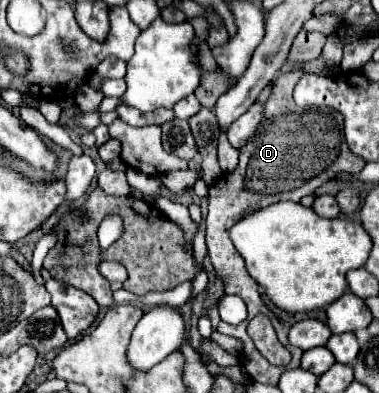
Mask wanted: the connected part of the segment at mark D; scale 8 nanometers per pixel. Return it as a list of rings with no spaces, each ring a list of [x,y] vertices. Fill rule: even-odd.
[[[298,72],[280,74],[276,78],[274,90],[272,90],[270,98],[266,100],[266,112],[274,112],[274,114],[264,116],[256,134],[242,148],[238,168],[230,174],[222,174],[210,186],[210,204],[208,204],[208,216],[206,216],[208,256],[212,260],[214,272],[218,274],[218,278],[224,284],[224,292],[236,294],[246,302],[248,320],[254,318],[256,314],[266,314],[272,320],[272,326],[276,328],[280,342],[286,344],[286,348],[292,352],[290,368],[298,368],[302,350],[296,348],[296,352],[294,352],[282,324],[264,306],[260,292],[258,292],[258,284],[246,272],[244,260],[232,246],[228,232],[240,218],[244,218],[246,214],[250,214],[258,208],[264,208],[272,202],[280,202],[280,200],[300,202],[302,196],[312,194],[318,186],[332,180],[336,176],[336,172],[340,172],[340,170],[346,170],[350,174],[358,174],[362,170],[360,156],[352,154],[344,140],[342,116],[338,112],[322,110],[322,108],[302,110],[294,104],[292,90],[294,90],[298,78],[300,78]],[[266,118],[270,118],[270,120],[266,120]]]

